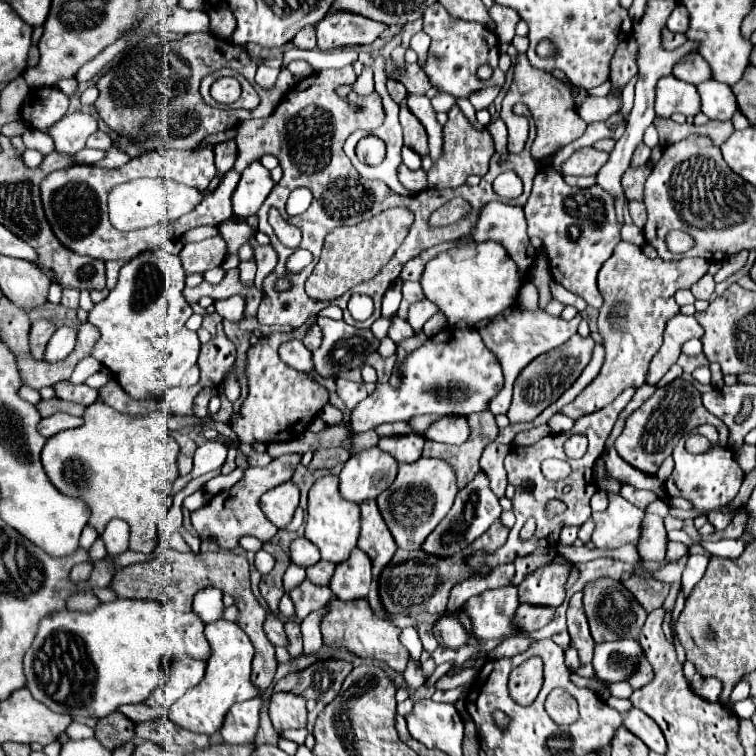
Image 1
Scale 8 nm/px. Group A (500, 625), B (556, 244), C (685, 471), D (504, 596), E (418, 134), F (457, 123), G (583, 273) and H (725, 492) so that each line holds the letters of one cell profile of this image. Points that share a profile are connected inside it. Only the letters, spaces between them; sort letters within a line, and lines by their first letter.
A D
B G
C H
E
F

